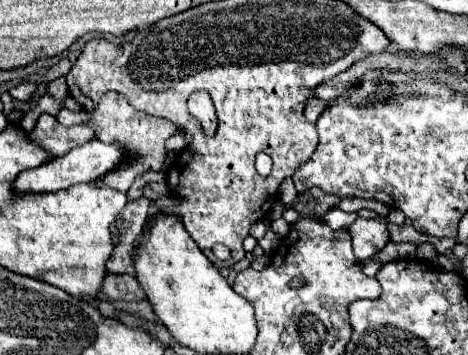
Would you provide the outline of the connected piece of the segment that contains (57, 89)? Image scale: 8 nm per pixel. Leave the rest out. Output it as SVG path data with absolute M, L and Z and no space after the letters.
M60 77L50 82L47 93L50 93L58 102L63 102L69 95L68 86L65 77Z

